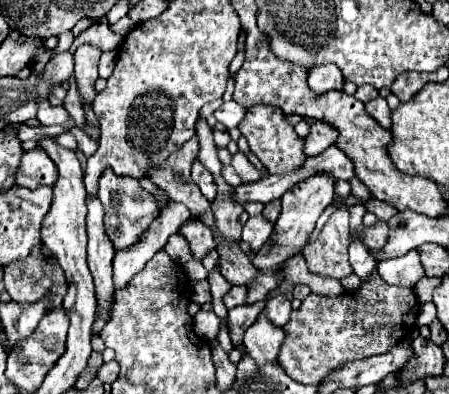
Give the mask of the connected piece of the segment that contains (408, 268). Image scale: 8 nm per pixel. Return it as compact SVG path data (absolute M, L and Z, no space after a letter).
M412 250L400 258L388 258L378 264L378 274L392 286L412 288L422 276L424 268L420 264L418 250Z

